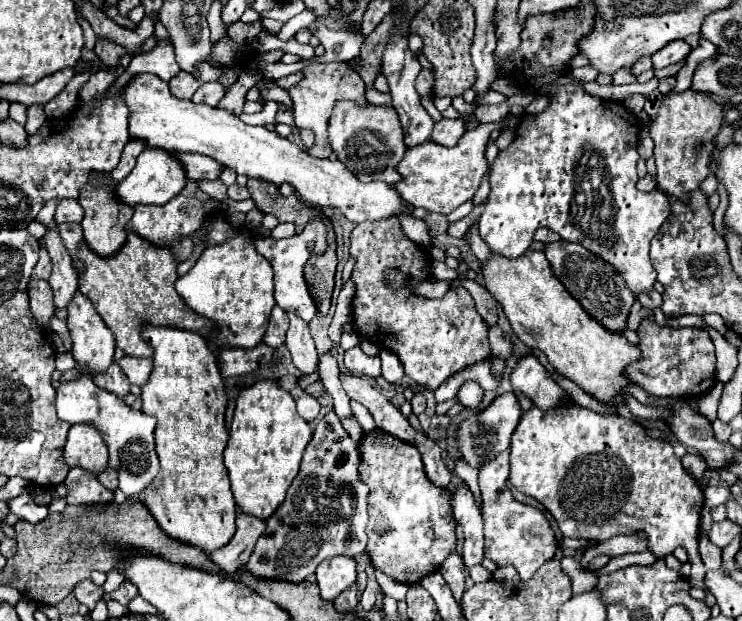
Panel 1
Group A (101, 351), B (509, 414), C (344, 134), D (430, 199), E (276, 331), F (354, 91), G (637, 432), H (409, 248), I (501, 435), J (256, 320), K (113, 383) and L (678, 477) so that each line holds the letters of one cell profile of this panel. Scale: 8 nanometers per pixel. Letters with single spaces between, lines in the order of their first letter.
A
B I
C
D
E
F
G L
H
J
K

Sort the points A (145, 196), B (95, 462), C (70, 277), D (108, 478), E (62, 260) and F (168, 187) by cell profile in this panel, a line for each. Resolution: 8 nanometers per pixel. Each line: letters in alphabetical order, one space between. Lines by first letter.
A F
B
C E
D

